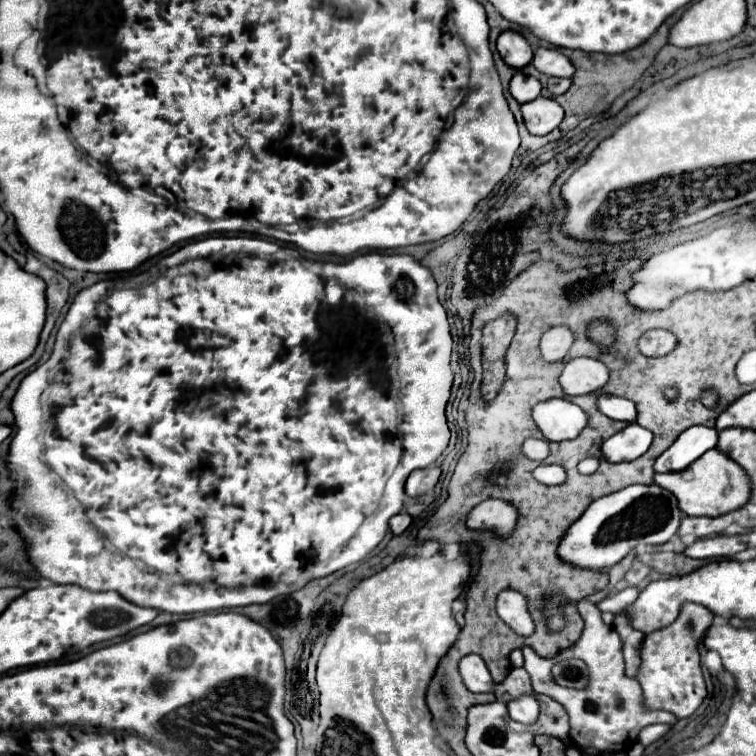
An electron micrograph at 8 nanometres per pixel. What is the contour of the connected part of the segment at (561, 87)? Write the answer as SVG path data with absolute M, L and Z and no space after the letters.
M551 77L549 83L547 83L547 89L549 89L549 93L551 93L553 97L559 97L559 95L563 95L563 93L569 89L569 85L571 85L571 79Z

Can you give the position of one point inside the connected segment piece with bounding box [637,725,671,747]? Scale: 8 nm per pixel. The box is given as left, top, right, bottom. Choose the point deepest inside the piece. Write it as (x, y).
(649, 734)

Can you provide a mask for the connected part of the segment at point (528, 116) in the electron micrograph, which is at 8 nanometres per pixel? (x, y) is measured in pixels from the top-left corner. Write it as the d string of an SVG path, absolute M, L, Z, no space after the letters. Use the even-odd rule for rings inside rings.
M537 97L521 105L527 131L533 135L547 135L563 121L563 109L555 99Z

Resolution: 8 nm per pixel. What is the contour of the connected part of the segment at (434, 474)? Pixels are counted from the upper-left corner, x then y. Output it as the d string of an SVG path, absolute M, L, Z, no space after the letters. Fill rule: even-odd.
M425 467L425 469L415 469L407 483L405 483L405 493L409 497L419 497L419 495L425 495L427 491L431 491L437 481L439 481L439 475L441 475L441 469L439 467Z

